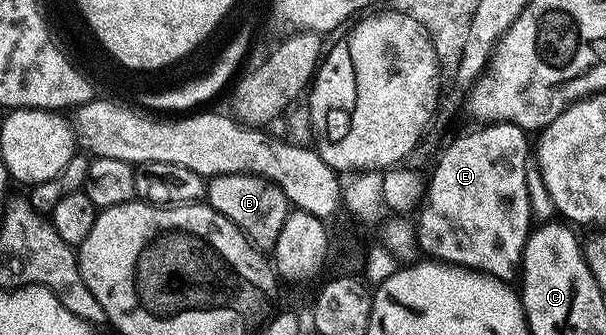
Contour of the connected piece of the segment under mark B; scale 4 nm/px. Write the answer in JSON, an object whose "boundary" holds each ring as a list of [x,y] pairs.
{"boundary":[[[224,173],[208,178],[205,197],[212,209],[231,219],[231,223],[235,223],[235,227],[243,231],[247,240],[262,251],[273,250],[279,239],[279,231],[283,231],[283,223],[291,212],[287,195],[278,185],[251,173]]]}

